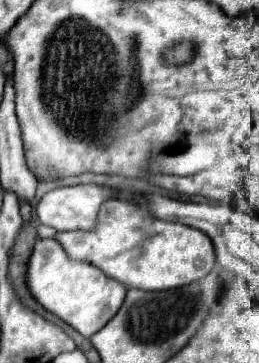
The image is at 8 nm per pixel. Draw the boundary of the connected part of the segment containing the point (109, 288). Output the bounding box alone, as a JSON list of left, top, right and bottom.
[28,239,126,337]

